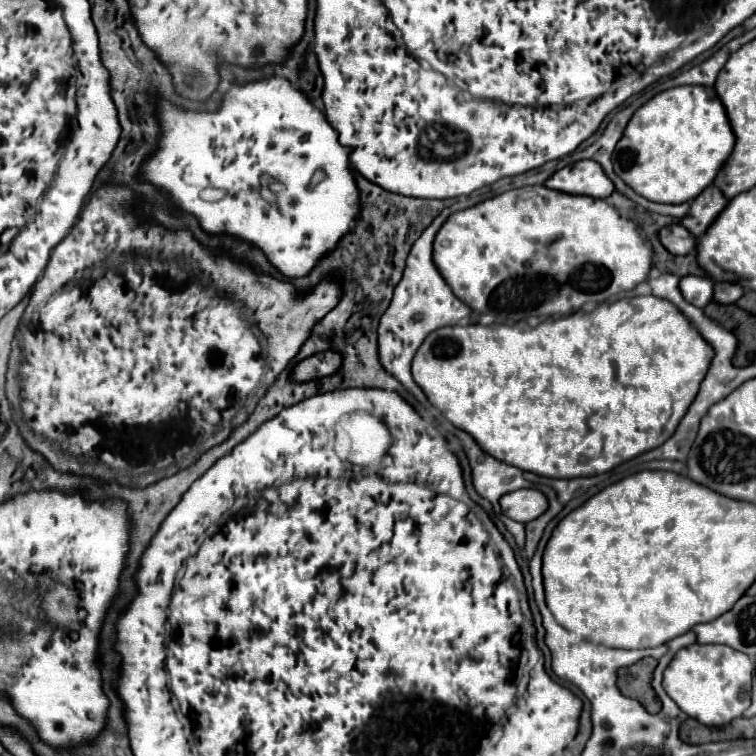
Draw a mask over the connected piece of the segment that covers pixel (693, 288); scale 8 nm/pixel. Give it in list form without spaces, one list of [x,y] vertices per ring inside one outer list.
[[[687,275],[681,279],[683,297],[695,307],[705,307],[713,299],[713,287],[715,287],[715,283],[711,277]]]

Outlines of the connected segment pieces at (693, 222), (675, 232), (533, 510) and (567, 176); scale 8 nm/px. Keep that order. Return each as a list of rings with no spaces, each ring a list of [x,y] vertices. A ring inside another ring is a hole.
[[[711,185],[691,203],[687,217],[683,217],[681,223],[695,237],[701,237],[709,229],[709,225],[717,219],[717,215],[727,207],[727,203],[729,201],[723,197],[723,193],[715,185]]]
[[[683,225],[663,227],[659,231],[659,239],[665,245],[665,249],[673,255],[689,255],[691,251],[695,251],[697,245],[697,239]]]
[[[521,489],[507,493],[501,499],[501,509],[513,521],[529,523],[547,511],[547,497],[537,489]]]
[[[583,159],[573,163],[571,167],[563,167],[551,179],[547,179],[545,185],[555,191],[571,195],[589,195],[597,199],[607,199],[615,191],[615,185],[603,173],[603,167],[591,159]]]

